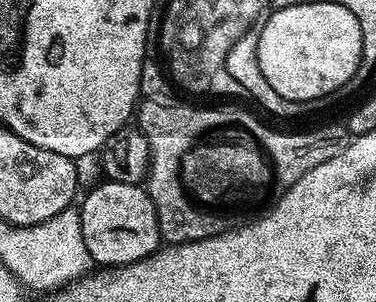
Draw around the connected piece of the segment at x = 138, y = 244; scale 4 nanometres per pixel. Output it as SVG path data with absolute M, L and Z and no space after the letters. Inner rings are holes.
M106 180L79 203L82 220L82 240L86 240L88 257L103 267L124 266L137 262L160 249L160 224L156 206L147 189L137 183L120 183Z

